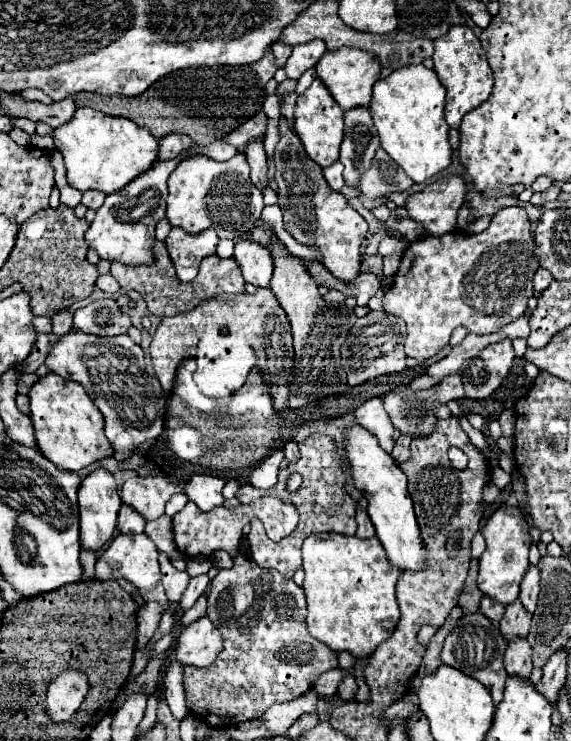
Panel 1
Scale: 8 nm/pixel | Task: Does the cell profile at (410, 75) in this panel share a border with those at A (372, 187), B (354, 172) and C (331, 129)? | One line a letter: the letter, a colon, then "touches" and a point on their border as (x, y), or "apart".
A: touches (397, 163)
B: touches (374, 125)
C: apart

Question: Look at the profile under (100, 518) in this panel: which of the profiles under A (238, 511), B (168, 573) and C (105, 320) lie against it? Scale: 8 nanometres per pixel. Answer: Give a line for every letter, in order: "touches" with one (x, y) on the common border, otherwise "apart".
A: apart
B: apart
C: apart

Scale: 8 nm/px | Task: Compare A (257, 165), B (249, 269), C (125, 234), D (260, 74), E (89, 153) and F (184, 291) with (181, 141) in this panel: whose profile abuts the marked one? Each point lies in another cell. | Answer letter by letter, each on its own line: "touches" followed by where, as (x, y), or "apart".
A: apart
B: apart
C: touches (173, 158)
D: touches (178, 133)
E: touches (158, 149)
F: apart

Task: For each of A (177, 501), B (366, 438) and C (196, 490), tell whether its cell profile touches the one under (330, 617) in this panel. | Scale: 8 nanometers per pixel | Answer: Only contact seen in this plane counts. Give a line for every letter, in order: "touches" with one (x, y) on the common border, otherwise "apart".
A: apart
B: touches (386, 555)
C: apart

